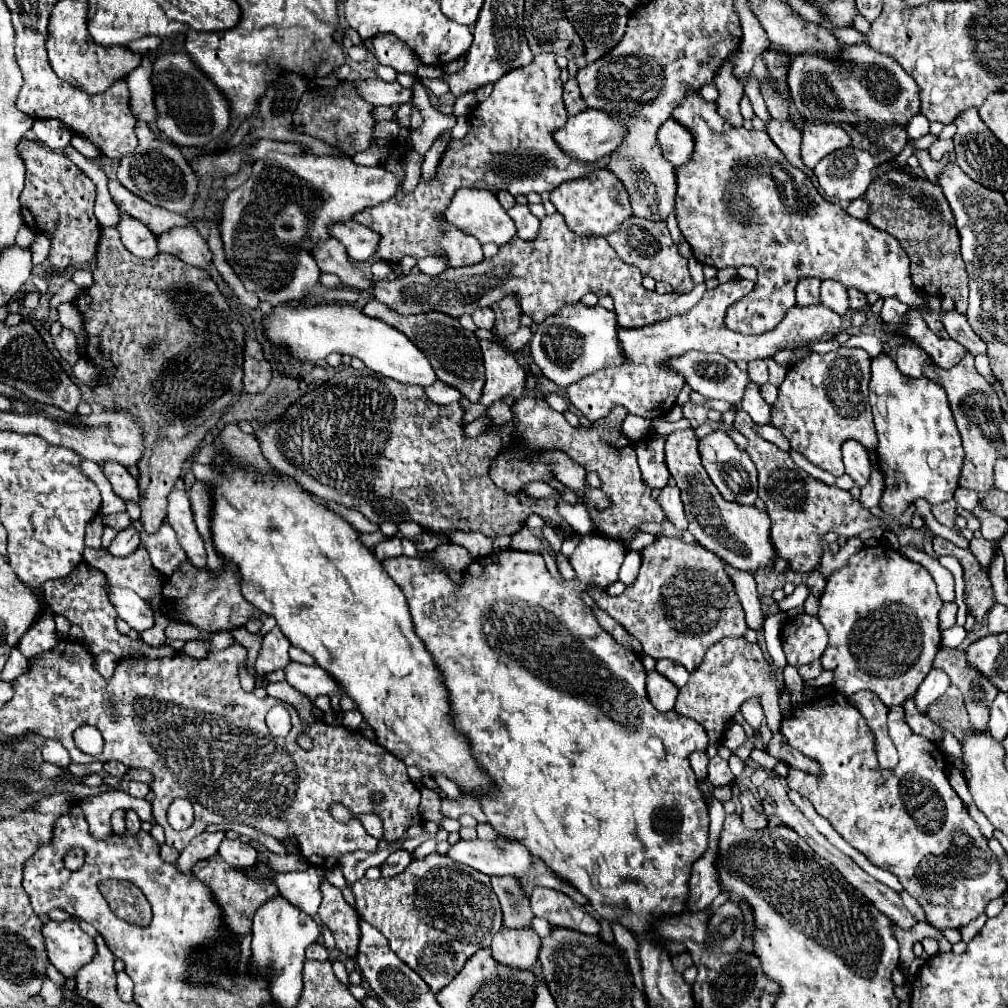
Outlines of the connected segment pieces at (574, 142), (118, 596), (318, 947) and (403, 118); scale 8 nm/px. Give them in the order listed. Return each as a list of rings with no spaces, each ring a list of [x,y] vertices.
[[[588,108],[580,114],[568,116],[568,122],[560,130],[554,130],[554,142],[558,142],[562,154],[568,154],[568,158],[592,164],[592,162],[598,162],[600,158],[608,156],[622,142],[622,128],[616,120],[612,120],[602,110]]]
[[[110,584],[108,594],[110,594],[112,604],[116,606],[118,616],[126,620],[130,628],[152,628],[154,626],[154,612],[150,604],[144,602],[140,596],[136,596],[134,590]]]
[[[314,942],[306,950],[306,958],[308,960],[328,960],[328,950],[326,950],[326,946],[322,942]]]
[[[403,104],[399,107],[396,112],[396,122],[398,126],[406,126],[406,128],[410,127],[410,115],[412,112],[413,105],[412,104]]]

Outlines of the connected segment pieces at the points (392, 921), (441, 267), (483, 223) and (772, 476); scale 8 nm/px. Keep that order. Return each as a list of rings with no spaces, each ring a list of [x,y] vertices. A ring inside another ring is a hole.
[[[442,854],[414,858],[410,866],[394,878],[362,878],[352,886],[352,892],[358,916],[388,938],[398,958],[406,962],[434,994],[456,978],[476,950],[490,948],[496,930],[502,928],[502,912],[490,878]]]
[[[428,256],[428,258],[420,258],[418,260],[418,268],[422,272],[430,274],[430,276],[436,276],[436,274],[448,270],[450,264],[448,264],[448,258],[446,256]]]
[[[462,188],[456,192],[456,196],[450,200],[444,218],[448,224],[456,226],[458,230],[462,230],[464,234],[474,236],[480,244],[506,244],[510,238],[516,236],[516,226],[512,222],[512,218],[508,216],[508,212],[500,206],[496,194],[492,194],[490,190],[476,190],[476,188]]]
[[[744,410],[736,414],[734,420],[738,432],[742,432],[748,438],[748,448],[746,452],[750,454],[758,474],[760,474],[760,488],[758,496],[766,504],[766,512],[770,514],[772,528],[770,528],[770,538],[776,554],[788,562],[788,570],[794,574],[810,574],[820,566],[820,556],[822,556],[822,546],[820,540],[824,534],[830,530],[836,532],[838,536],[850,538],[858,536],[864,530],[874,528],[872,524],[872,514],[868,508],[864,508],[858,500],[850,496],[848,490],[840,490],[838,486],[826,486],[820,480],[810,478],[804,470],[800,470],[794,460],[782,452],[778,446],[772,442],[766,442],[752,430],[752,418]]]

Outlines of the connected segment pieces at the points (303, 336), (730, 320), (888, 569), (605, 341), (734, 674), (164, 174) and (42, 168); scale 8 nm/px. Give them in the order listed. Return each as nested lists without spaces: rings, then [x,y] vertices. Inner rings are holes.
[[[318,304],[314,308],[276,306],[274,312],[264,320],[264,330],[270,342],[286,346],[290,354],[300,358],[302,362],[316,364],[332,352],[342,352],[360,358],[370,370],[394,378],[402,384],[428,388],[438,380],[424,352],[420,352],[420,348],[416,348],[416,344],[412,344],[406,334],[402,334],[394,326],[362,314],[362,310],[348,304]]]
[[[688,90],[684,102],[680,102],[680,106],[672,112],[672,118],[690,128],[696,138],[694,154],[688,164],[676,168],[676,214],[680,232],[692,246],[694,258],[700,264],[714,268],[754,266],[758,270],[754,290],[740,302],[734,302],[726,312],[726,326],[730,330],[756,336],[778,326],[780,318],[784,318],[784,314],[796,304],[794,292],[800,278],[832,278],[844,288],[858,288],[866,294],[878,292],[882,298],[892,296],[910,308],[926,306],[924,296],[910,280],[910,260],[896,238],[888,232],[876,230],[866,220],[852,218],[842,206],[824,200],[800,168],[784,162],[784,154],[776,150],[776,144],[766,132],[730,126],[716,112],[716,104],[706,102],[696,90]]]
[[[872,546],[856,552],[842,570],[836,570],[828,578],[828,584],[820,596],[818,618],[830,638],[820,662],[824,670],[834,674],[834,688],[844,696],[852,696],[860,690],[870,690],[888,708],[900,706],[912,698],[920,682],[932,670],[932,662],[940,650],[940,608],[942,600],[936,594],[936,582],[922,564],[908,560],[898,550],[888,546]]]
[[[574,302],[538,324],[536,334],[530,340],[530,354],[546,378],[566,388],[572,382],[578,382],[578,378],[584,378],[584,374],[628,362],[624,348],[620,348],[618,328],[616,312],[606,310],[600,304],[584,306],[582,302]]]
[[[722,638],[720,642],[708,648],[704,662],[698,666],[696,672],[690,674],[688,684],[678,694],[674,710],[678,714],[690,716],[696,722],[700,722],[704,730],[708,732],[708,742],[720,748],[724,740],[724,732],[728,724],[732,722],[734,714],[744,704],[744,700],[756,694],[762,700],[762,708],[764,708],[764,716],[769,729],[771,732],[778,732],[782,724],[782,714],[780,714],[778,703],[780,691],[772,680],[770,664],[764,660],[760,646],[748,642],[746,638]]]
[[[136,122],[136,136],[138,136],[138,148],[120,160],[118,168],[118,180],[136,196],[142,200],[160,206],[164,210],[184,214],[192,208],[194,192],[198,186],[196,174],[190,170],[188,160],[182,156],[182,152],[168,144],[166,140],[160,140],[154,130],[146,122]]]
[[[24,138],[18,150],[26,164],[26,184],[20,194],[20,204],[28,210],[28,224],[52,236],[54,244],[48,254],[50,264],[58,272],[92,260],[100,238],[100,224],[94,216],[94,182],[74,162],[64,158],[60,152],[48,150],[38,142]]]

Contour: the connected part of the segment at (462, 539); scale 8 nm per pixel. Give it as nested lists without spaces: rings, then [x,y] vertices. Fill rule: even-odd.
[[[452,532],[448,534],[450,542],[466,546],[466,550],[474,556],[474,558],[482,558],[484,554],[492,554],[492,540],[480,532]]]

